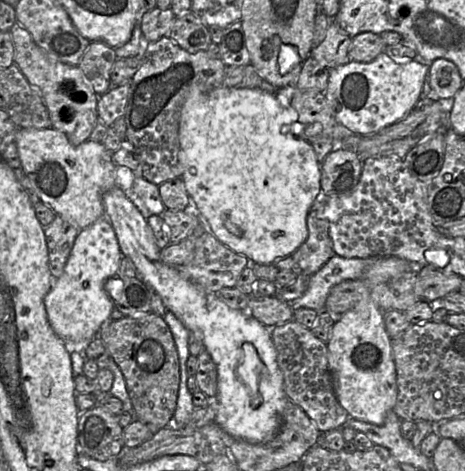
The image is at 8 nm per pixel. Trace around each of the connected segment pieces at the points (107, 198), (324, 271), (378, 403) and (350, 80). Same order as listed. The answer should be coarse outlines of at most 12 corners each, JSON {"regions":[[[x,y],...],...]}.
{"regions":[[[119,187],[122,255],[217,367],[214,422],[271,440],[287,395],[270,329],[162,262]],[[334,255],[309,277],[295,310],[325,311],[333,286],[360,280],[373,258]],[[383,312],[334,322],[327,360],[350,418],[380,426],[398,388]],[[373,61],[334,69],[336,120],[372,135],[421,98],[428,65]]]}

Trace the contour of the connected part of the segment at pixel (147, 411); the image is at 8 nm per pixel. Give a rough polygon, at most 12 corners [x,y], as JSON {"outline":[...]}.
{"outline":[[163,317],[108,319],[98,336],[136,418],[172,423],[180,367]]}

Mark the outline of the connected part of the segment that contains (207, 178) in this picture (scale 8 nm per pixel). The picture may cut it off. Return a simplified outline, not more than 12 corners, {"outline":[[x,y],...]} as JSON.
{"outline":[[262,89],[190,93],[179,161],[210,232],[274,264],[321,163]]}

